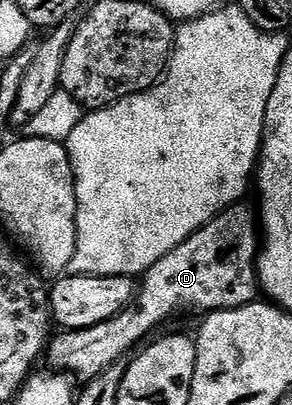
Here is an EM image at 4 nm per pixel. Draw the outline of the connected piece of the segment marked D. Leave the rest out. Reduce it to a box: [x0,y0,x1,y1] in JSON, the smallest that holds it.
[46,201,262,381]

